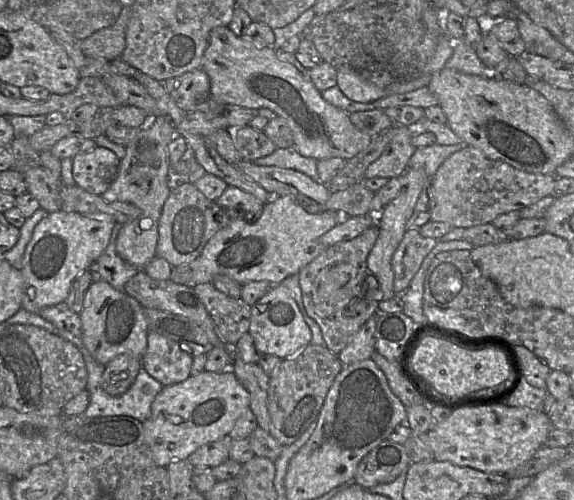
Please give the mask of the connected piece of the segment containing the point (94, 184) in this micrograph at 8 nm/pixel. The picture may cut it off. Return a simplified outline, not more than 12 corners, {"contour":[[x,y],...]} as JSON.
{"contour":[[98,146],[71,160],[75,185],[99,196],[120,165]]}

